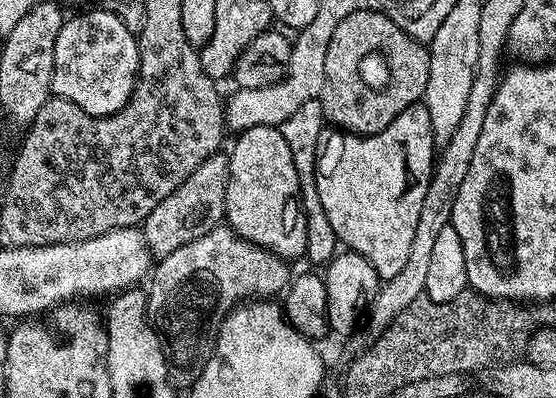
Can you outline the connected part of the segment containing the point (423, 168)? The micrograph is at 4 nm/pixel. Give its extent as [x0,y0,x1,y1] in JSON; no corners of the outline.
[316,103,435,281]

